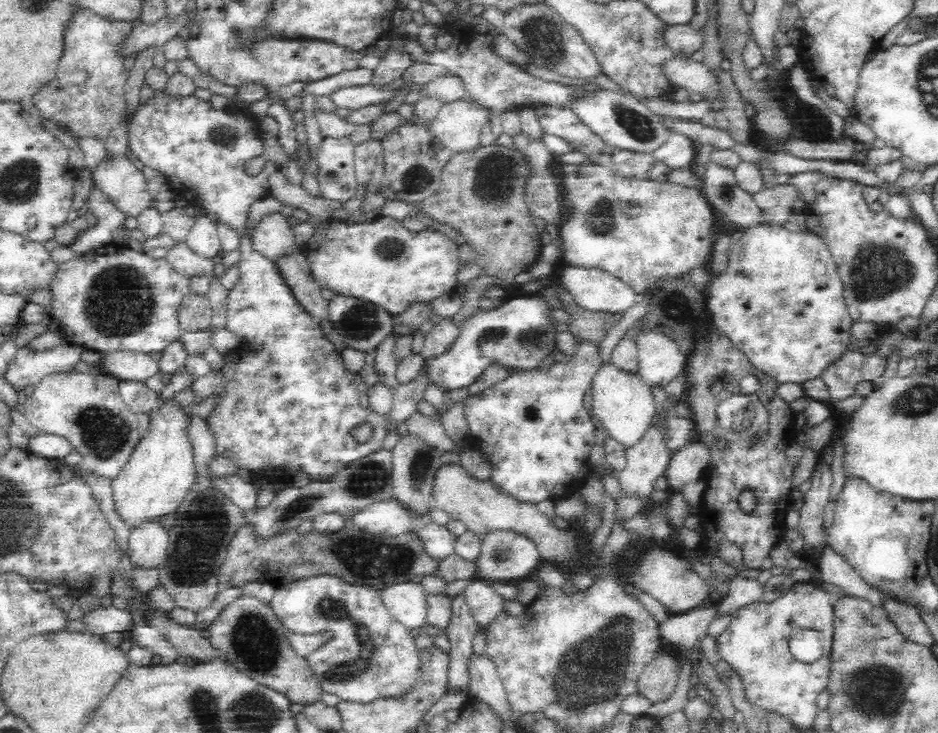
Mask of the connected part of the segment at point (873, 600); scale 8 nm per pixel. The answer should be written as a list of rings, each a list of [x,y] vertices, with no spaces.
[[[829,548],[823,549],[820,562],[816,568],[820,582],[842,587],[845,596],[860,598],[876,608],[884,609],[888,599],[883,593],[869,584],[841,557]]]

